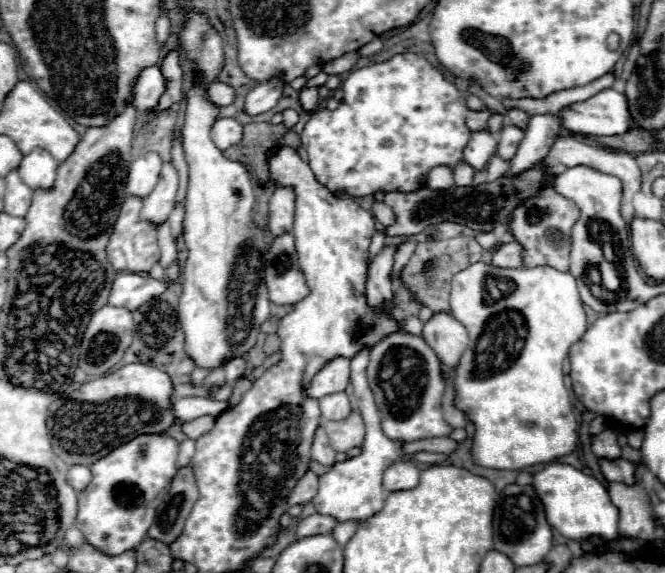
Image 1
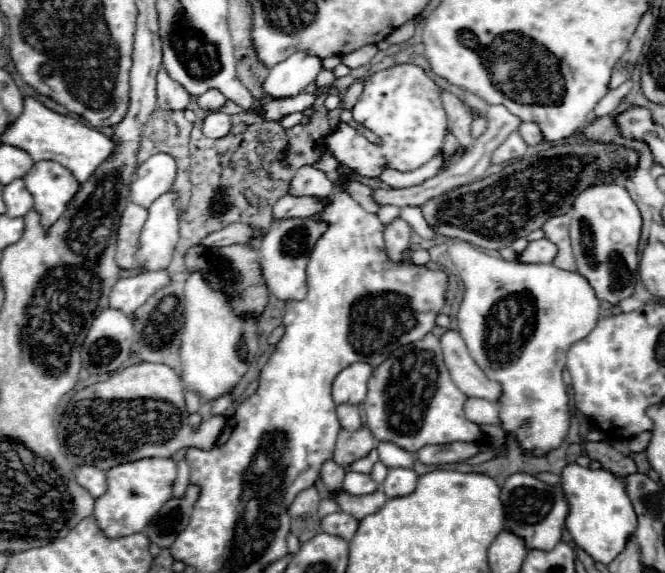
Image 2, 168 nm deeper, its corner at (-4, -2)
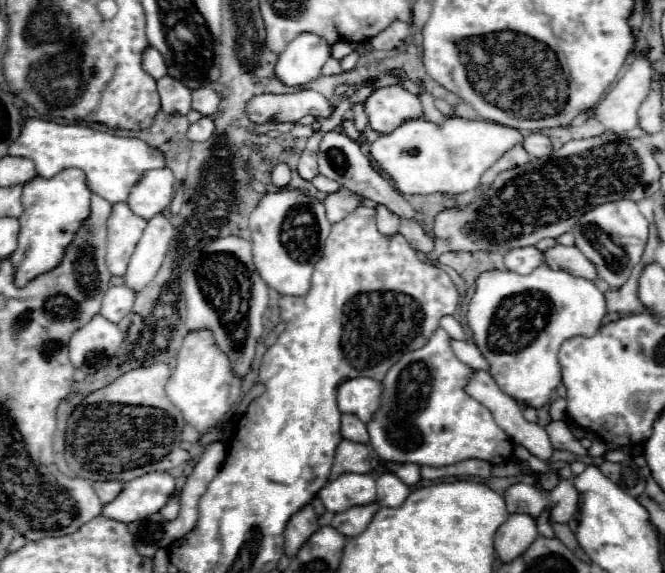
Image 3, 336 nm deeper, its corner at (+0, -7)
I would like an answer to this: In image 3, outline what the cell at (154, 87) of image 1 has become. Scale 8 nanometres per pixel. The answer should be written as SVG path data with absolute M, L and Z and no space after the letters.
M165 75L157 81L157 91L161 97L161 109L171 115L187 115L191 109L191 91L177 79Z

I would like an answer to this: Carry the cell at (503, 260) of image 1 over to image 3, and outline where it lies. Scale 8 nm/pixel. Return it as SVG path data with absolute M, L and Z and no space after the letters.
M565 245L549 247L543 251L543 263L551 269L567 271L575 277L597 281L597 271L593 263L589 263L589 259L577 247L565 247Z

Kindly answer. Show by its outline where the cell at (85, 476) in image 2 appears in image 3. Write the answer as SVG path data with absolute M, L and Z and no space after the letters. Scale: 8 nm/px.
M95 481L93 483L93 489L97 493L97 497L103 501L103 503L109 503L117 497L117 493L123 489L123 483L121 481Z

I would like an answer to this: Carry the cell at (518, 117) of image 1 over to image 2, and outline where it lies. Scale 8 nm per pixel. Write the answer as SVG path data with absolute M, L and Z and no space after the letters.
M521 122L519 134L523 136L523 140L525 140L529 146L535 146L535 144L541 144L541 142L543 142L543 134L541 134L541 130L539 130L537 124Z

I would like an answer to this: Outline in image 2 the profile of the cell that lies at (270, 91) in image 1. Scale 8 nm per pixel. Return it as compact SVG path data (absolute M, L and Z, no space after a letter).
M307 50L293 52L287 60L275 64L263 82L263 92L269 96L297 96L321 72L321 58Z

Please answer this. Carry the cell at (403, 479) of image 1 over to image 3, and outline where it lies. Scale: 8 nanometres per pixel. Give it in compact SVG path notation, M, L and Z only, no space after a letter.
M381 473L377 479L377 495L381 505L385 507L399 507L411 493L411 487L407 487L397 475L393 473Z

